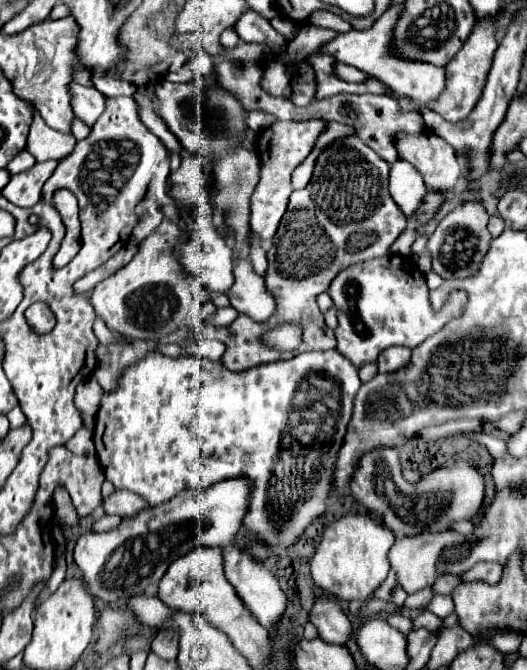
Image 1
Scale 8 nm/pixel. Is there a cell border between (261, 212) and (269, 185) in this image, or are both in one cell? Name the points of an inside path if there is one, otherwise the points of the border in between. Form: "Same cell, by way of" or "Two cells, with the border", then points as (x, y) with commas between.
Same cell, by way of (257, 204), (255, 199)

